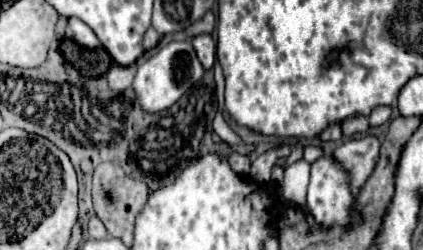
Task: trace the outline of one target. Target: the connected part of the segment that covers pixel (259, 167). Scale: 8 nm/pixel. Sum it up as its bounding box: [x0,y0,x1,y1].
[250,145,290,182]

